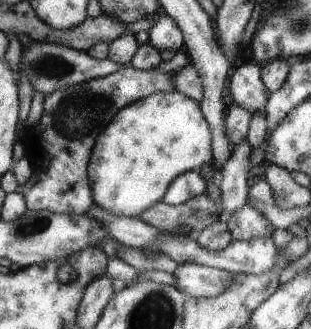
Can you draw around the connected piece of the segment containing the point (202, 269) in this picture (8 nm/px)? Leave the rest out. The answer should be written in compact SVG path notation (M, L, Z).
M190 262L181 263L172 274L175 278L174 287L187 297L219 296L233 278L233 272L225 269Z

